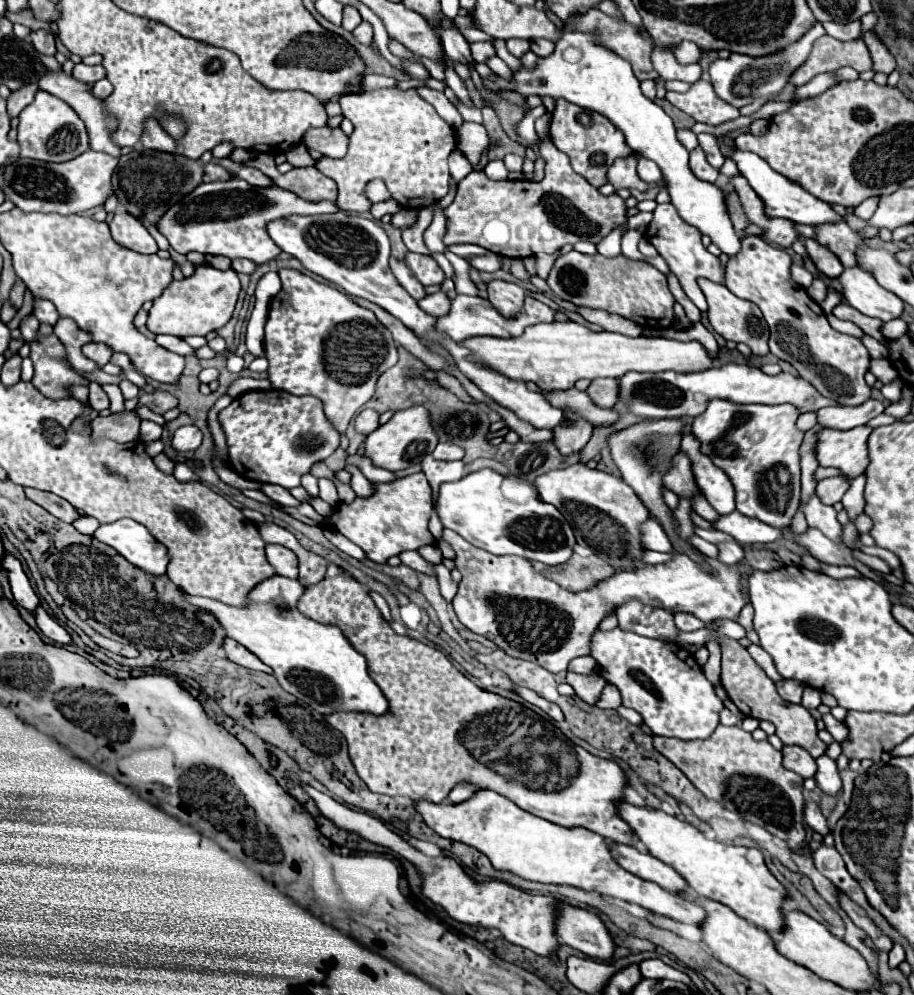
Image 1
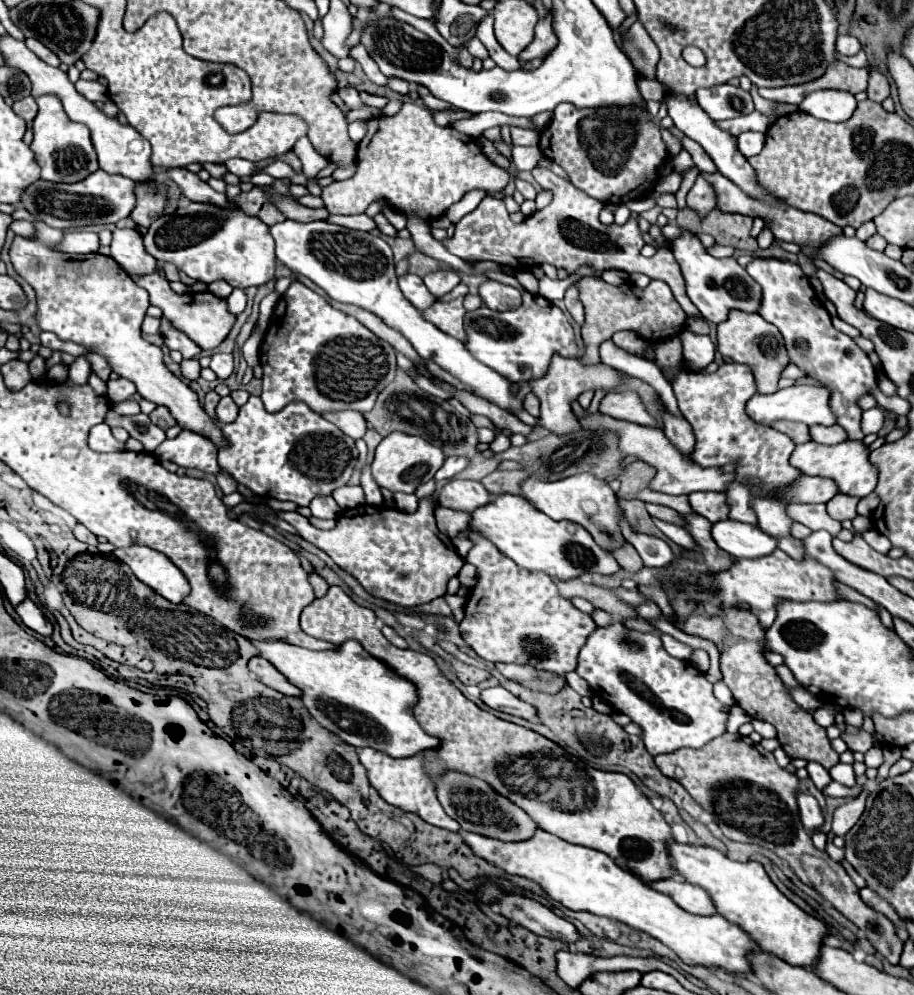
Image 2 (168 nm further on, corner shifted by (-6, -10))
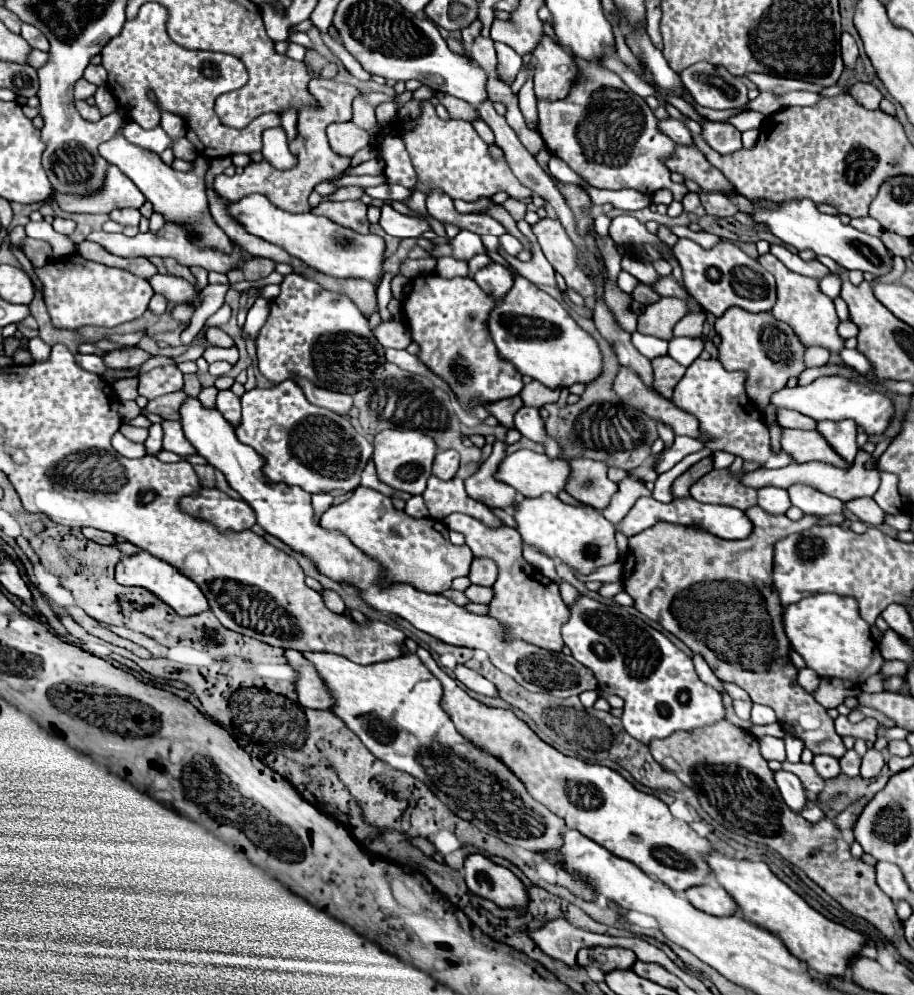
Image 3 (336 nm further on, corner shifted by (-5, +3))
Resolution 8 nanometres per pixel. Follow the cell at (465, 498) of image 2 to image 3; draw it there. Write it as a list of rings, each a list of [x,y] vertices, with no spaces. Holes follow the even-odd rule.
[[[496,440],[492,447],[490,459],[482,465],[482,469],[478,473],[468,477],[466,483],[464,483],[466,485],[466,493],[472,499],[482,501],[486,507],[512,509],[514,501],[518,501],[518,495],[516,495],[516,491],[510,485],[504,485],[504,483],[494,479],[496,467],[504,459],[504,455],[506,455],[506,445]]]

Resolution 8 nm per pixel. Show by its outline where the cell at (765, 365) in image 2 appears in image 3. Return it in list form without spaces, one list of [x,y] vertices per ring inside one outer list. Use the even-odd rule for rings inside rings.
[[[738,307],[728,309],[722,317],[716,319],[716,331],[720,335],[718,359],[726,371],[744,371],[746,373],[746,395],[758,409],[764,413],[770,405],[772,393],[784,389],[788,379],[798,377],[804,371],[804,351],[806,347],[790,329],[790,325],[774,319],[770,313],[748,313]]]

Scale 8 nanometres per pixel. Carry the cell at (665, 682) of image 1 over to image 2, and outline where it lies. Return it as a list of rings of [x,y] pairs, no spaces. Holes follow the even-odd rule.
[[[613,622],[607,628],[597,628],[579,652],[577,674],[589,682],[595,696],[609,702],[617,712],[627,714],[643,730],[643,742],[651,756],[675,752],[679,748],[703,748],[713,738],[727,732],[729,710],[713,694],[713,684],[703,672],[693,668],[691,662],[679,660],[667,654],[659,634],[643,634],[625,628],[621,622]]]

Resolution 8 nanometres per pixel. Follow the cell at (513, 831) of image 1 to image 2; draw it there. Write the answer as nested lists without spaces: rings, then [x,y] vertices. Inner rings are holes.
[[[461,830],[459,834],[463,842],[471,846],[473,854],[479,854],[479,858],[485,858],[507,874],[517,874],[537,882],[547,896],[571,910],[587,910],[647,932],[649,936],[655,936],[663,944],[671,946],[671,950],[675,950],[675,954],[679,954],[679,958],[687,964],[713,964],[727,972],[749,970],[745,954],[757,946],[739,926],[727,922],[719,914],[697,916],[685,912],[667,894],[649,888],[639,876],[619,868],[599,850],[569,844],[543,830],[535,830],[535,834],[523,842],[497,842],[497,838],[483,838],[481,834],[467,830]]]

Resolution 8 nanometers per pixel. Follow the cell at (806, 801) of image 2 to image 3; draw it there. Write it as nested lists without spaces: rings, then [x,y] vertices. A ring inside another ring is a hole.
[[[774,771],[774,781],[778,785],[778,791],[780,791],[784,803],[792,811],[800,811],[806,803],[806,795],[804,795],[804,787],[802,787],[800,779],[788,771]]]

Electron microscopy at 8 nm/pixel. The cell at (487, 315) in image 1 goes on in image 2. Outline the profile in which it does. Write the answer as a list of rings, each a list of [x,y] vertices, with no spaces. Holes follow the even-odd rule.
[[[523,292],[523,304],[511,312],[497,312],[491,308],[477,308],[473,312],[467,312],[465,314],[465,334],[467,334],[465,348],[479,362],[491,366],[493,370],[497,370],[505,378],[511,378],[513,382],[543,376],[547,372],[553,352],[559,352],[561,356],[577,356],[577,352],[579,352],[577,344],[575,344],[575,336],[573,336],[573,326],[569,324],[567,316],[561,312],[561,308],[555,306],[553,302],[549,302],[547,298],[531,294],[531,292]],[[521,366],[527,366],[527,370],[521,372]]]

